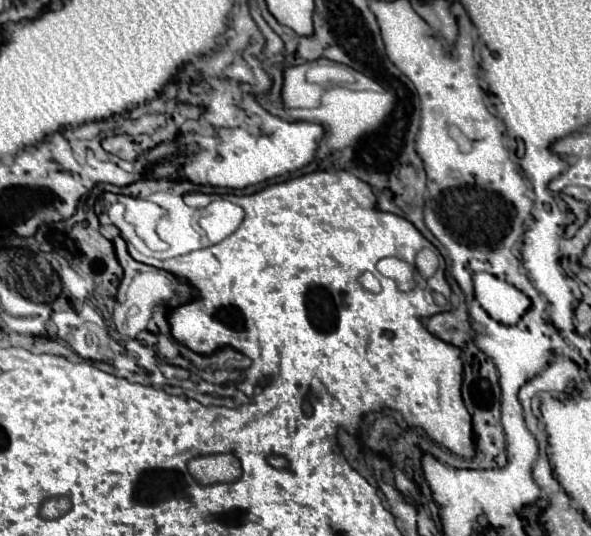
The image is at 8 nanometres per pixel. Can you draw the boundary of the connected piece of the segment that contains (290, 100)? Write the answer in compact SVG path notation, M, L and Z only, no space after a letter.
M297 65L285 69L285 85L283 85L283 101L285 107L317 107L321 99L321 85L313 85L305 81L305 73L309 67Z

